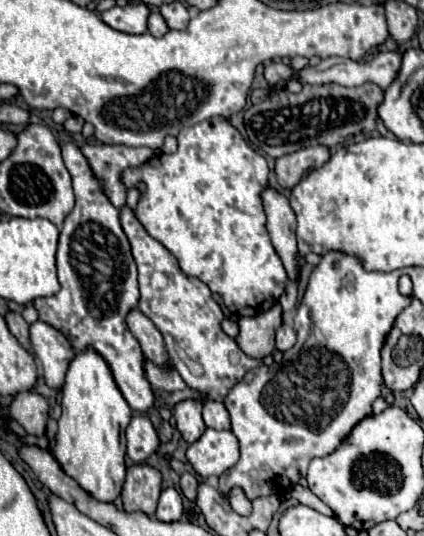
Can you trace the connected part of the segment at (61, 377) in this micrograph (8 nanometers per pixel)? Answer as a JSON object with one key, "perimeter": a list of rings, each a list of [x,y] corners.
{"perimeter":[[[37,320],[29,326],[29,342],[35,358],[43,366],[47,386],[61,388],[65,382],[67,364],[75,354],[67,338],[53,326]]]}

